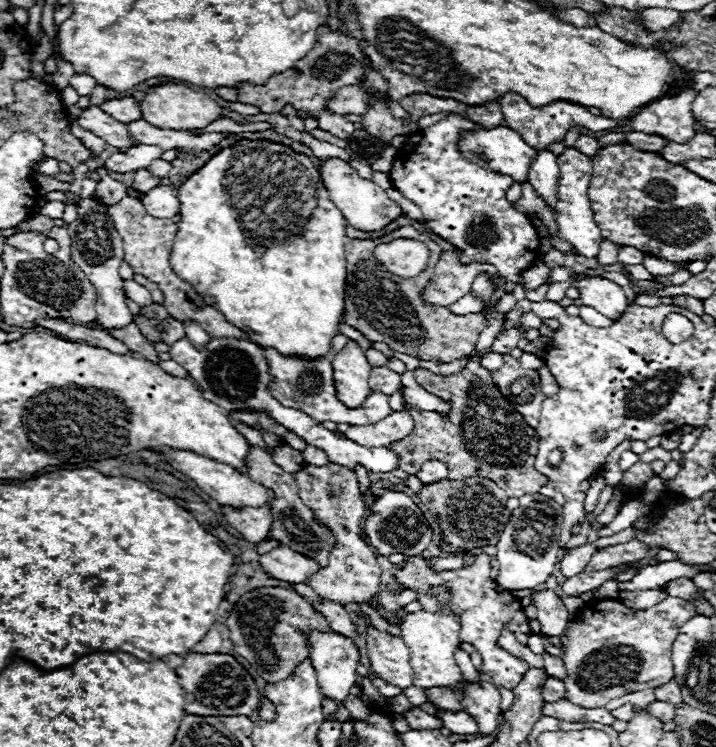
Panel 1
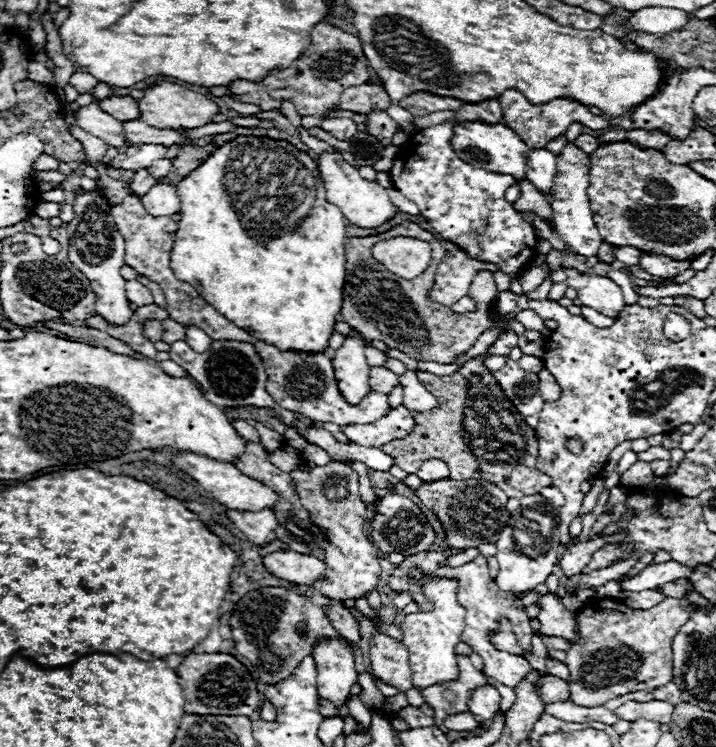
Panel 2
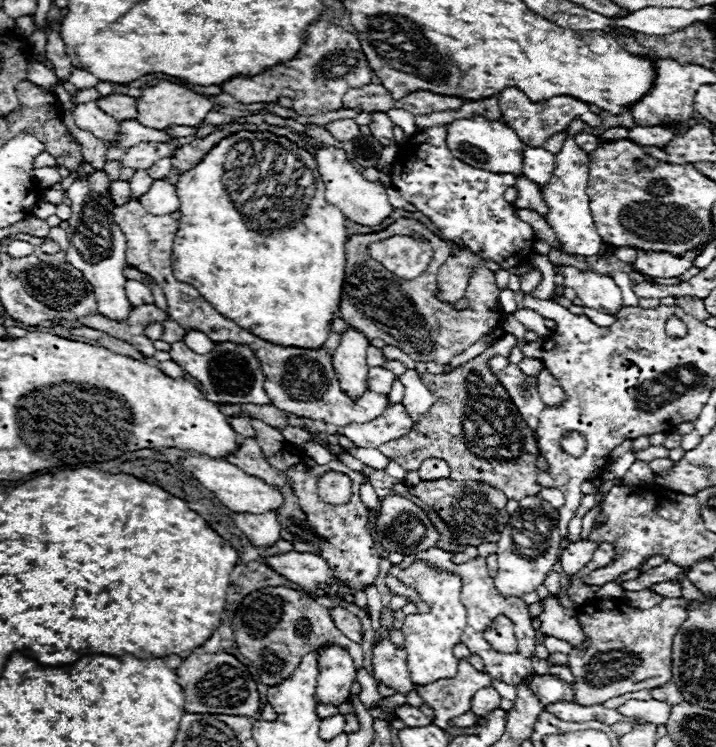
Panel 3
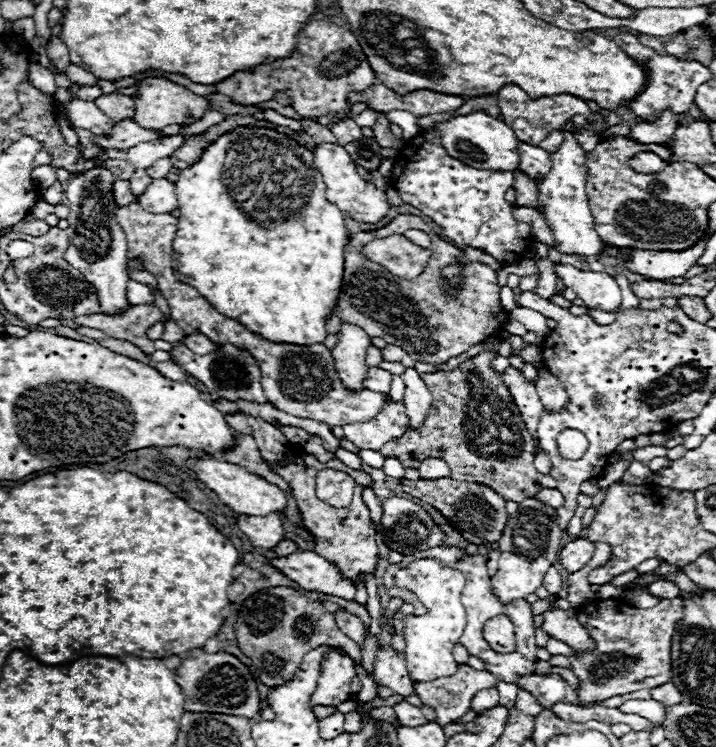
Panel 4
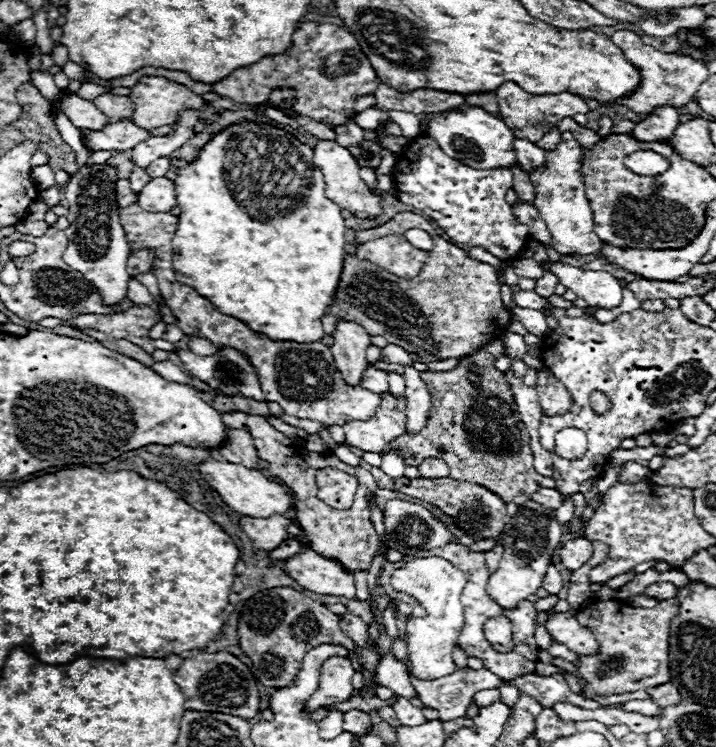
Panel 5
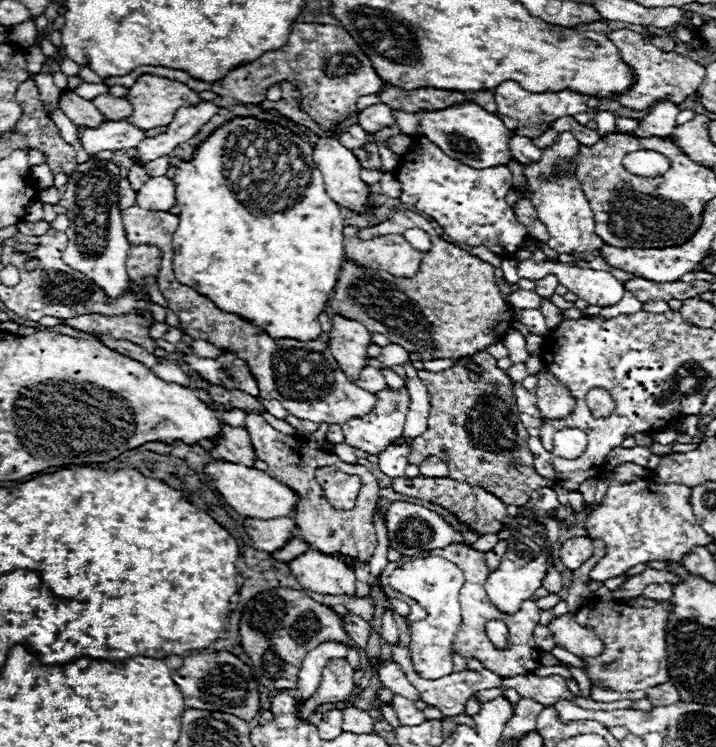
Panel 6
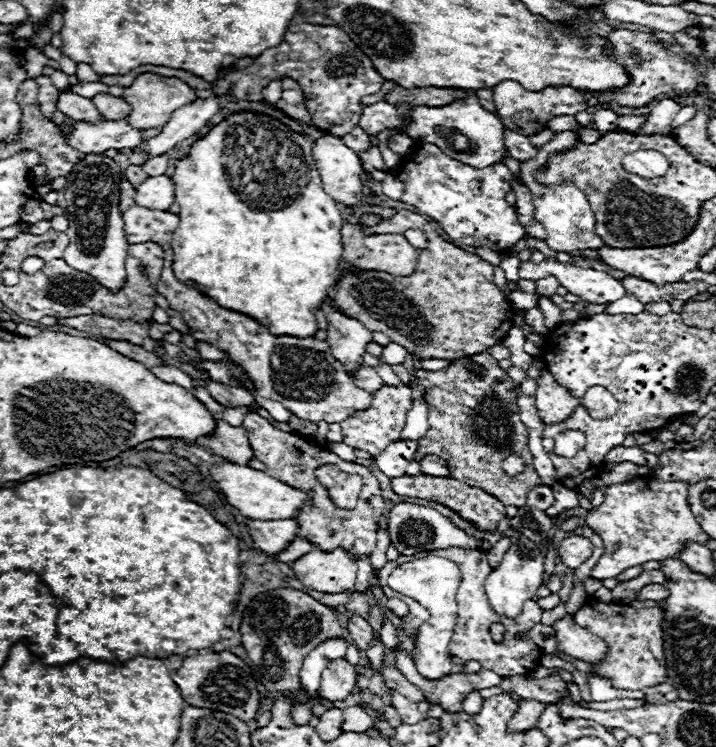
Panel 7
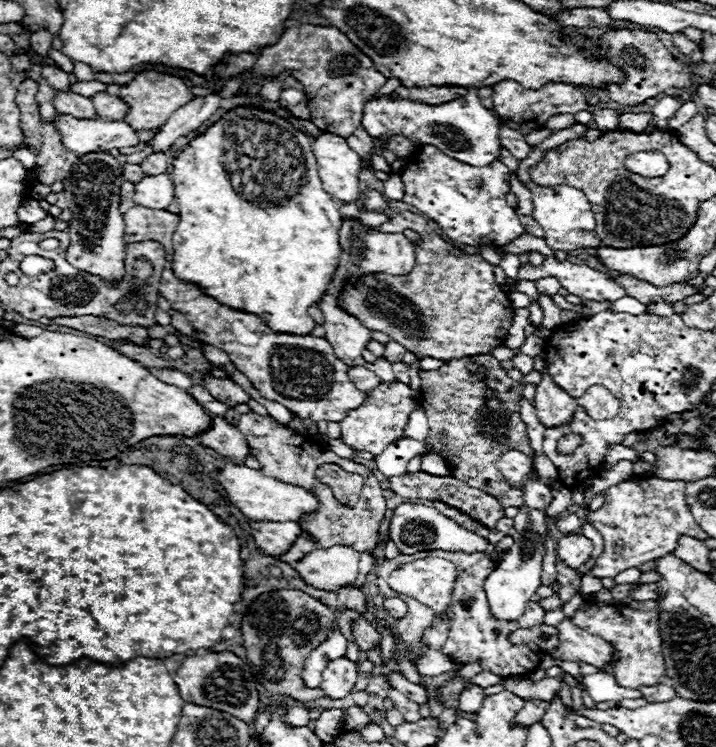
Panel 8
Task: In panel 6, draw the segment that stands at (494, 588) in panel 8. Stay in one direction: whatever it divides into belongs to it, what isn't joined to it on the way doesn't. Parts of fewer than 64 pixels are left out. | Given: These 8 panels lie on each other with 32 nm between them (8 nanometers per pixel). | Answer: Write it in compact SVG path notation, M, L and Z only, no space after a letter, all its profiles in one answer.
M528 502L518 508L514 518L508 518L504 536L508 540L508 550L500 560L500 568L488 576L486 592L500 612L512 614L520 610L520 602L528 600L542 586L548 568L548 554L552 554L560 536L560 524L548 510L536 508Z

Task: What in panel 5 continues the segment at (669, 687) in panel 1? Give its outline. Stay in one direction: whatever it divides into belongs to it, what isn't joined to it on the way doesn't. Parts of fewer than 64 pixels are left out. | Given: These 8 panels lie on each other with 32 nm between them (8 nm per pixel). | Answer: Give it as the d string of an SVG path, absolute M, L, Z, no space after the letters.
M666 682L666 684L660 684L656 688L648 688L648 694L650 698L660 704L660 706L670 706L670 704L678 704L682 700L680 692L676 690L676 686L672 682Z

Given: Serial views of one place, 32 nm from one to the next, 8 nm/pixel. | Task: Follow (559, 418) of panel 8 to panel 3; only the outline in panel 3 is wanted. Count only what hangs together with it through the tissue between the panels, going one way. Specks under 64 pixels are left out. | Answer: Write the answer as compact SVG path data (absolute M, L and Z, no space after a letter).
M542 368L542 372L538 374L538 392L540 392L540 398L546 406L560 404L564 400L562 386L558 384L558 380L546 368Z

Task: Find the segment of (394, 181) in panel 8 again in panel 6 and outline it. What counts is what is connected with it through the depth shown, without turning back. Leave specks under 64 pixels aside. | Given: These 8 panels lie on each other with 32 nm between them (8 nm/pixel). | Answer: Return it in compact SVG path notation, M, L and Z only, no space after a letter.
M384 174L382 180L379 181L383 193L392 196L392 198L400 198L400 182L392 176L392 174Z

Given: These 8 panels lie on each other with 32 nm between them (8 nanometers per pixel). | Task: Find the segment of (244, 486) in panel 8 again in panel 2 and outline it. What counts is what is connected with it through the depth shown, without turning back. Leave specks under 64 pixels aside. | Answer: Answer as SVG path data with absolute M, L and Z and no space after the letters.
M178 452L172 458L172 464L176 468L180 468L182 472L186 472L188 476L192 476L220 504L224 504L224 506L228 506L232 510L262 510L262 508L272 508L276 504L276 500L280 498L274 490L270 490L268 486L260 484L258 480L252 480L250 476L242 474L236 466L212 460L208 456L200 456L200 454L194 454L194 452Z

